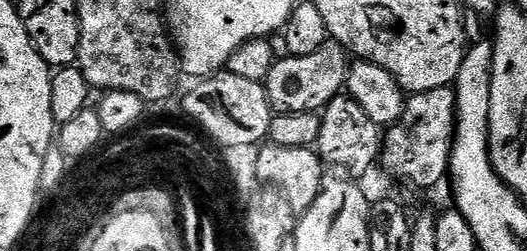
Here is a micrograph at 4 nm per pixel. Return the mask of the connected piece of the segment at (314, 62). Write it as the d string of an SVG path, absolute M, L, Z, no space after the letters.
M328 40L310 56L280 57L265 83L275 114L314 114L322 112L347 85L349 54L340 42Z

